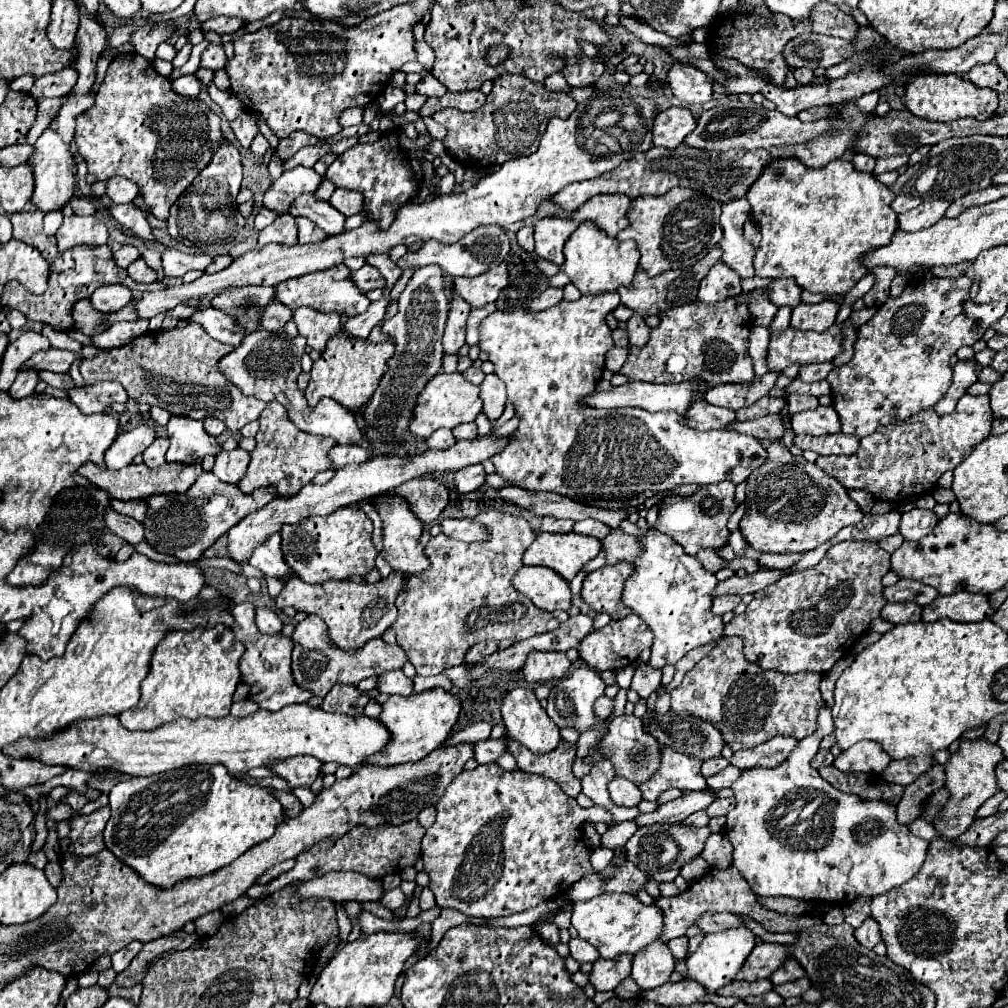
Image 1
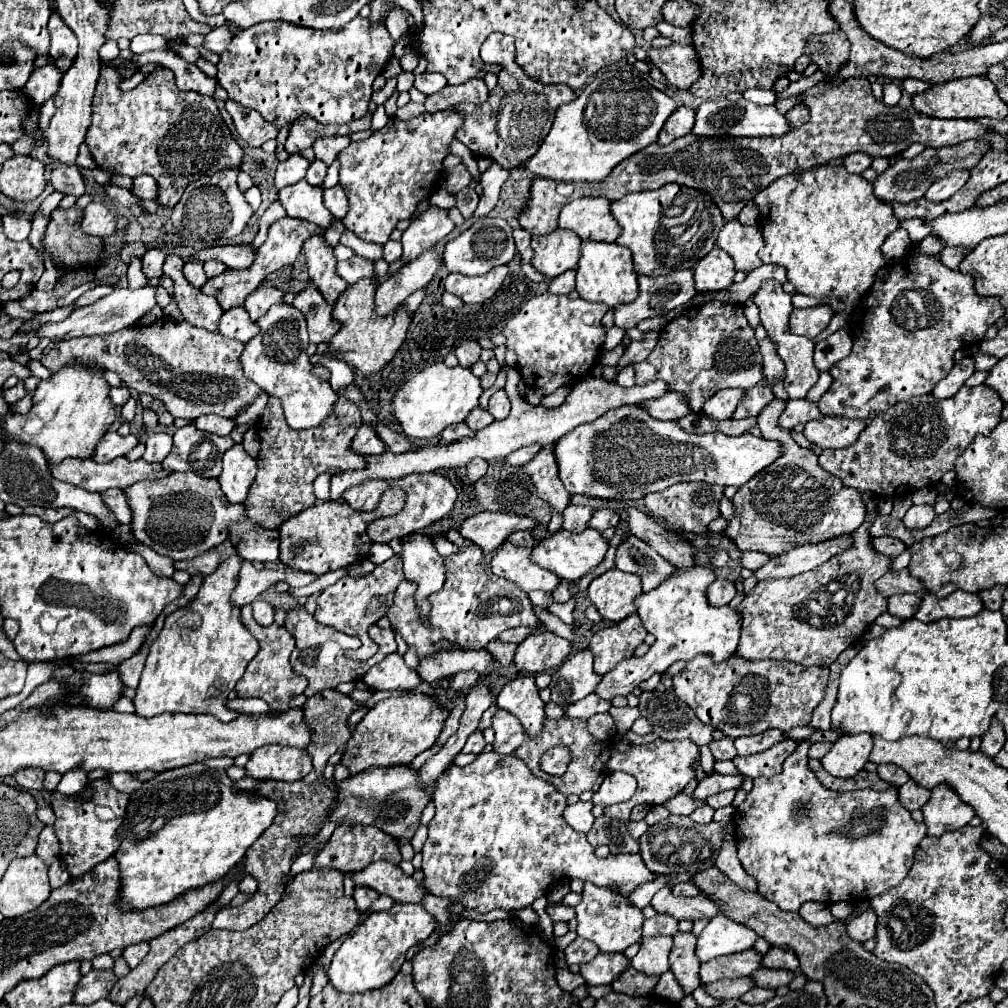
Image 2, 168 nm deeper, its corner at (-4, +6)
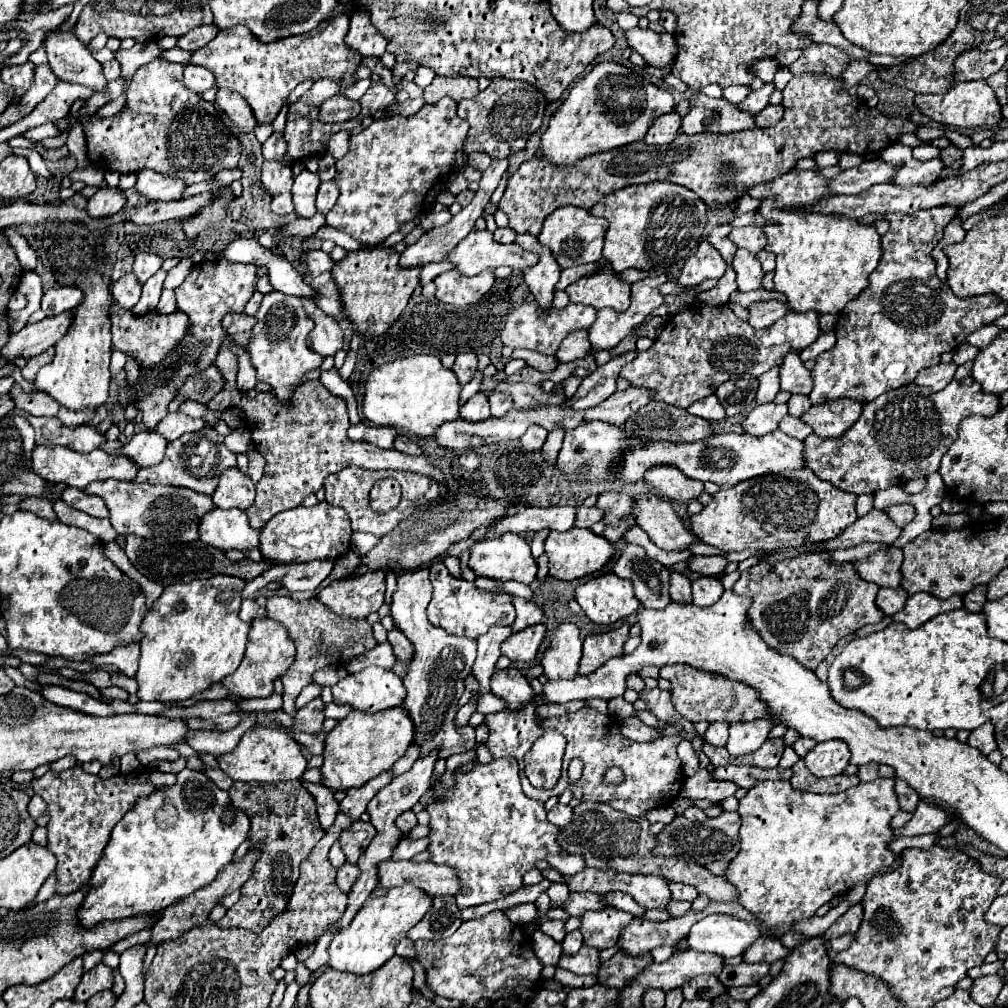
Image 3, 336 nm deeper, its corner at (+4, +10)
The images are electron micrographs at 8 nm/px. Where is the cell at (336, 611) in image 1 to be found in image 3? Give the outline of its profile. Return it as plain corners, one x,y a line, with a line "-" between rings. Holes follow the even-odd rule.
372,571
360,577
332,581
318,593
318,599
334,613
368,617
378,611
386,595
386,573

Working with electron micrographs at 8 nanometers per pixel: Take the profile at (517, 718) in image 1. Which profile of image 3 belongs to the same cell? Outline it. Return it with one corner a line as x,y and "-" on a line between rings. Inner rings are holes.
508,667
508,669
496,671
492,675
490,687
492,687
492,693
494,695
502,697
508,703
508,709
510,711
518,711
534,695
530,683
522,675
522,671
516,669
516,667

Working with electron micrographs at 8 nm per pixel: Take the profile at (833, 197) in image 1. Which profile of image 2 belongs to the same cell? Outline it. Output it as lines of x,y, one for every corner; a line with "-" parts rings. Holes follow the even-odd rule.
842,165
812,167
812,171
794,171
792,175
784,175
784,179
776,179
776,183
770,183
764,191
760,191
754,197
754,203
760,211
758,225
764,235
760,259
764,263
784,265
788,281
798,293
810,297
838,297
846,303
846,307
850,307
858,295
874,283
876,271
886,265
880,247
886,237
900,227
892,207
886,201
876,199
872,183
860,175
848,173

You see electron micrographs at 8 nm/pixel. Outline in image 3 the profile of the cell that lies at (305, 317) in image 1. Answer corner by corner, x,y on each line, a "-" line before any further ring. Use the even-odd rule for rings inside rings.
304,299
304,307
306,307
306,313
316,323
316,327
308,335
308,347
312,347
312,351
316,351
322,357
336,355
336,351
340,351
344,343
344,335
338,321
326,315
316,303
310,303

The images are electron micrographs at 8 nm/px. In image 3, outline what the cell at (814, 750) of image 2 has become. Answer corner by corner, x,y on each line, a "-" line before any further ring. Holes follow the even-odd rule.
800,737
794,745
792,745
792,749
798,753
798,757
806,757
806,753
812,749
816,745
816,741
814,739
808,739
808,737

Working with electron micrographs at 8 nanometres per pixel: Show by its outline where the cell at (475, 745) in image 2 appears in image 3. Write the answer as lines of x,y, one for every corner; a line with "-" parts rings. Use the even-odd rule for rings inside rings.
428,569
406,571
398,577
398,589
392,595
390,617
394,625
408,637
412,643
414,655
408,665
408,673
404,675
404,687
408,689
408,697
402,707
408,711
414,723
414,739
420,747
420,757
438,751
438,759
448,759
456,753
464,753
476,747
474,727
456,727
456,711
458,699
464,693
464,679
472,673
472,663
476,659
476,641
468,637
456,637
446,633
440,627
434,627
426,619
426,607
430,603
432,585
428,579

